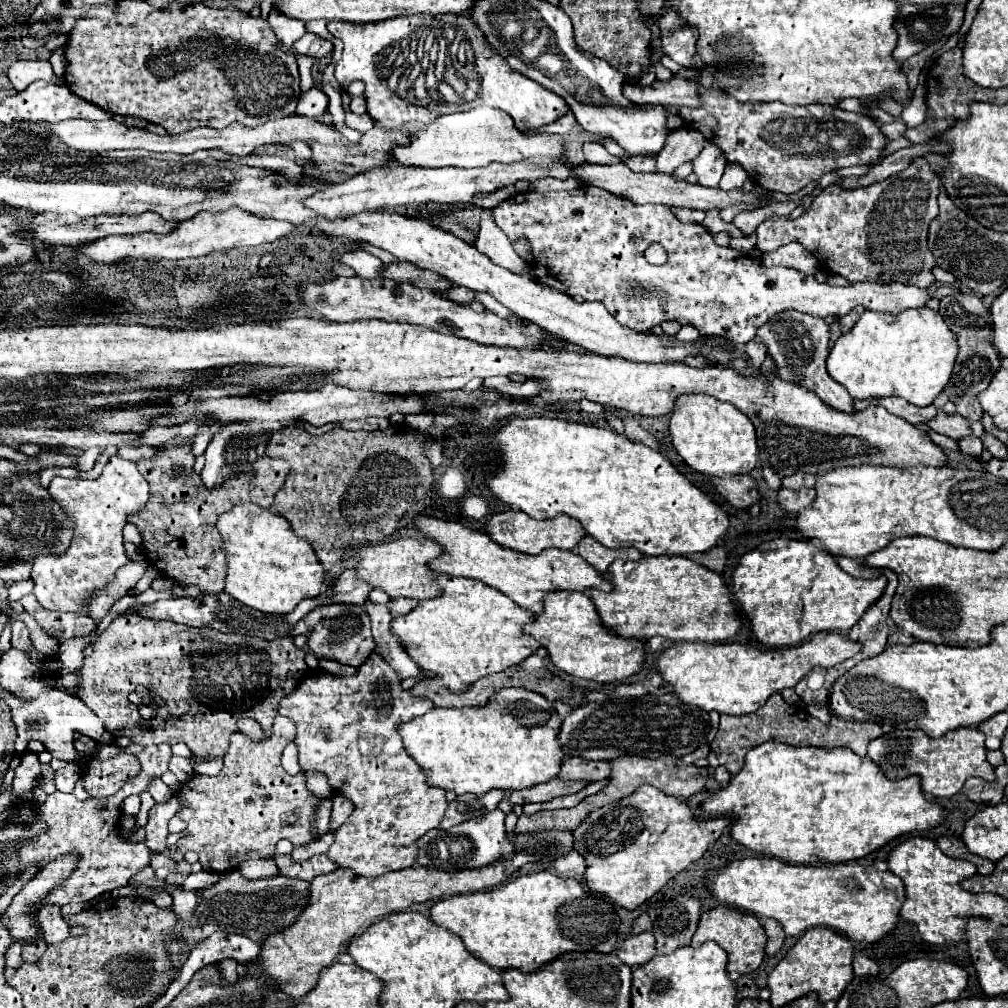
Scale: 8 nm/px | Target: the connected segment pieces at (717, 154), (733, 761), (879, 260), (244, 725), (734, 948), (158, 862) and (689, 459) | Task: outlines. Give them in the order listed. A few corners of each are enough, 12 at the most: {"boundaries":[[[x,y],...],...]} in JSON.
{"boundaries":[[[710,143],[692,161],[698,183],[716,187],[724,167],[724,153]],[[780,693],[746,717],[720,715],[710,743],[732,775],[766,741],[850,747],[864,757],[878,723],[830,725]],[[924,157],[878,185],[772,217],[828,275],[926,289],[940,177]],[[250,717],[238,719],[238,731],[252,741],[262,741],[264,731]],[[734,907],[702,913],[692,945],[718,943],[728,973],[752,973],[764,959],[760,921]],[[151,854],[150,865],[154,869],[168,867],[178,871],[174,863],[162,854]],[[706,393],[676,399],[670,435],[698,473],[750,473],[752,421]]]}

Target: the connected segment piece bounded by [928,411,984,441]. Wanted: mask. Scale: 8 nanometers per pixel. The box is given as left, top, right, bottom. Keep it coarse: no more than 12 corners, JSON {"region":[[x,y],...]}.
{"region":[[944,411],[928,423],[932,431],[956,441],[968,435],[982,439],[982,423]]}

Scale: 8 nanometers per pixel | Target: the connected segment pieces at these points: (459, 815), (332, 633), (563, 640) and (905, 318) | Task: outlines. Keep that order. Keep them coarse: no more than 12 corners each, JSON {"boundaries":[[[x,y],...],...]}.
{"boundaries":[[[490,789],[448,803],[440,829],[494,811],[506,793]],[[330,605],[308,635],[318,659],[360,667],[374,651],[364,605]],[[582,591],[548,593],[522,631],[560,671],[598,683],[640,671],[642,641],[604,629]],[[864,311],[826,369],[852,399],[926,407],[956,337],[938,311]]]}

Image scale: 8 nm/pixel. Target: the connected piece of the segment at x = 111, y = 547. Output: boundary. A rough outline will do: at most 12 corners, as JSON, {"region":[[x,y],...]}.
{"region":[[114,455],[98,479],[54,477],[74,523],[62,555],[32,559],[48,611],[88,615],[130,561],[122,529],[148,481]]}

